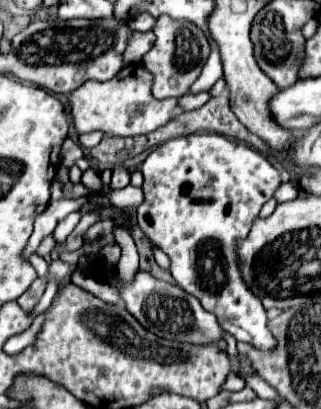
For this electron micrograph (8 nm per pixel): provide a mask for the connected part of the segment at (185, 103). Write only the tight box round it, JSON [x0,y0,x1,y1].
[178,91,210,111]

